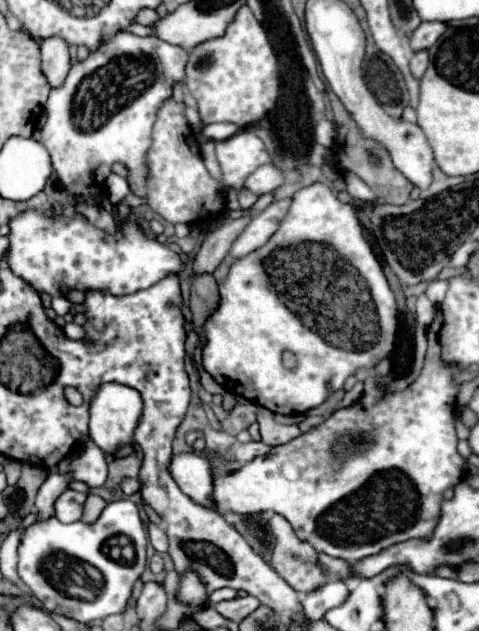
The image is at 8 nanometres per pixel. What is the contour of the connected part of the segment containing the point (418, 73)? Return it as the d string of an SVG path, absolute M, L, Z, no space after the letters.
M427 51L415 53L413 59L411 59L411 73L413 73L413 77L415 77L415 79L421 79L423 73L425 73L425 69L427 69L427 65L429 65L429 55L427 55Z

